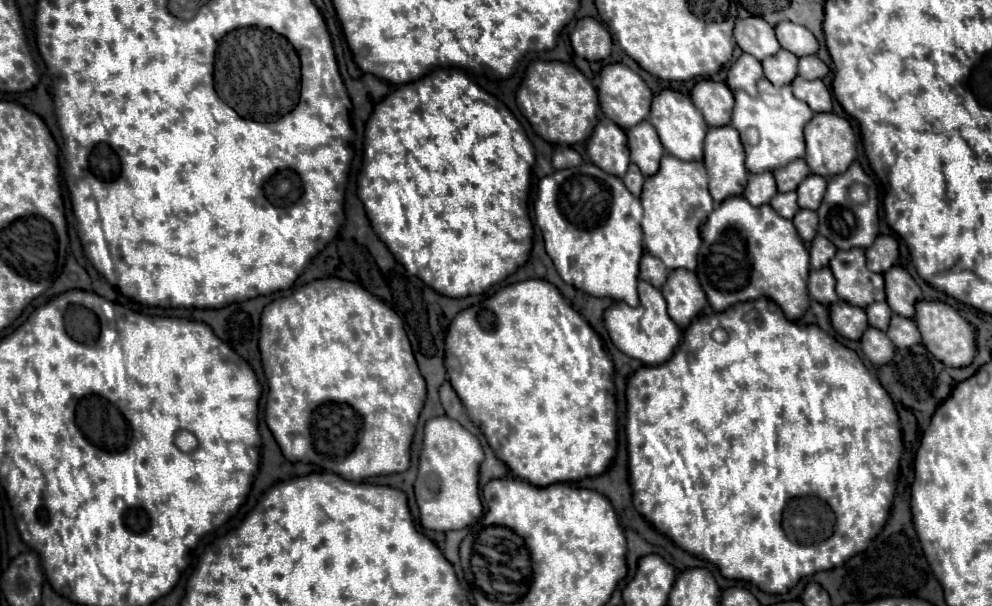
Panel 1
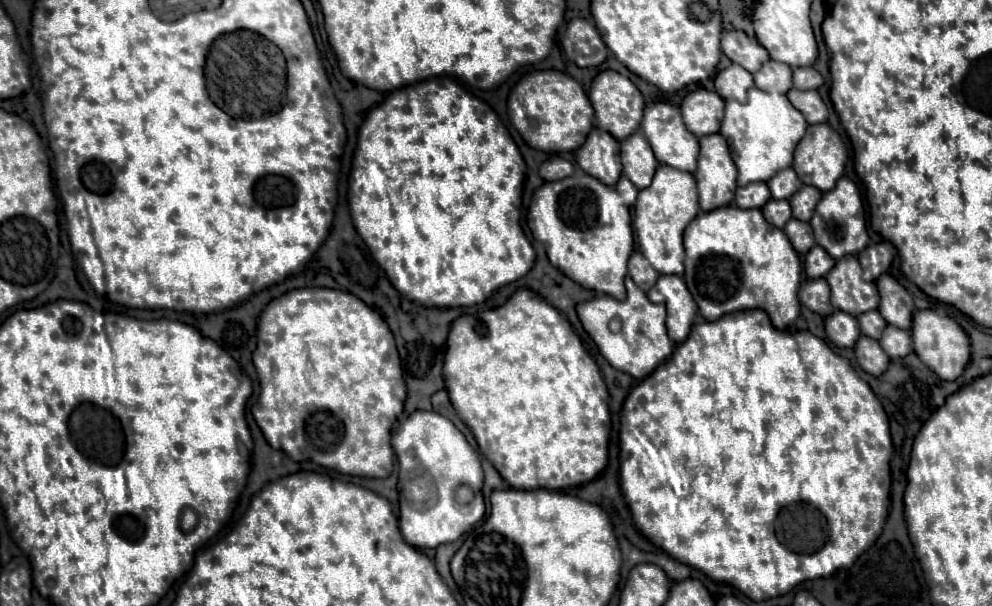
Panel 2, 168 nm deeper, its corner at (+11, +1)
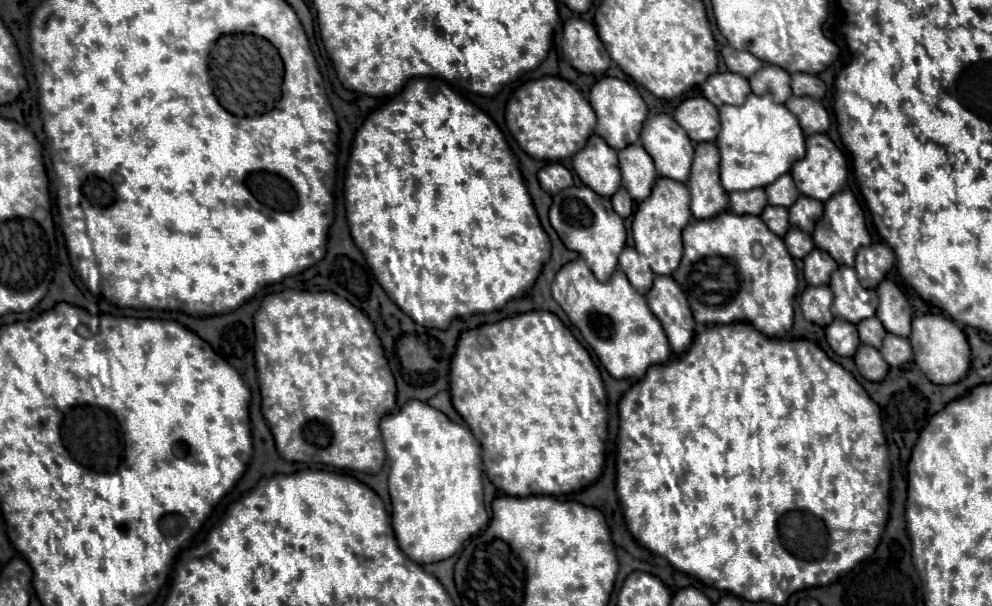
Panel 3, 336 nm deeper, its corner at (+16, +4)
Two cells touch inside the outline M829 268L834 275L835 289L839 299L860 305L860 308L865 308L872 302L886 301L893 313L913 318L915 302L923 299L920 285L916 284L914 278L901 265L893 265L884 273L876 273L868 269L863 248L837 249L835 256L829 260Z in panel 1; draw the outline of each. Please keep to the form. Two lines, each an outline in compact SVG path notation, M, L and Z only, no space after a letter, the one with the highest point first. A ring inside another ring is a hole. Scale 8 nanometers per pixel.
M837 249L835 256L829 260L829 268L834 275L839 299L860 305L860 308L872 302L885 301L883 273L868 269L865 249Z
M899 264L893 265L884 272L883 278L885 301L890 305L892 312L899 316L913 318L915 302L923 299L920 285L916 284L914 278Z

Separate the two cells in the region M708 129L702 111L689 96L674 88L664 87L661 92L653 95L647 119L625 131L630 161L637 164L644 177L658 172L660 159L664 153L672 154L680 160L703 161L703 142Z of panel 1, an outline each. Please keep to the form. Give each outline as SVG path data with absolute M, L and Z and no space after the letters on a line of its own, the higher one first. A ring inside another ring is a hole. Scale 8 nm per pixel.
M664 87L661 92L653 95L647 120L652 127L656 128L665 153L672 154L680 160L703 161L703 142L709 126L707 126L702 111L696 107L689 96L674 88Z
M647 119L632 125L625 131L631 162L637 164L644 177L652 176L659 170L660 159L665 149L656 133L656 128Z

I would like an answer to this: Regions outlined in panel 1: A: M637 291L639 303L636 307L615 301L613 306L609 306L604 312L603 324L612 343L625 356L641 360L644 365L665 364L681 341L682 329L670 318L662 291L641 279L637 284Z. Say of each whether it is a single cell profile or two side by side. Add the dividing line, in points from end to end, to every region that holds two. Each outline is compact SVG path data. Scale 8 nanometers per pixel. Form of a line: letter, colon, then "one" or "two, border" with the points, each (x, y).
A: one

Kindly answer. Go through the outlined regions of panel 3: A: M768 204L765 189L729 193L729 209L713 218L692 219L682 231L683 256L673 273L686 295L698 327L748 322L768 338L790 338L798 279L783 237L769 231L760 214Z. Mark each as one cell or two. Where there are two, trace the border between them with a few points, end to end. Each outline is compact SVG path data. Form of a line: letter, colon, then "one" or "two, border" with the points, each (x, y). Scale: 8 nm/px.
A: two, border (729, 210), (741, 214), (759, 215)

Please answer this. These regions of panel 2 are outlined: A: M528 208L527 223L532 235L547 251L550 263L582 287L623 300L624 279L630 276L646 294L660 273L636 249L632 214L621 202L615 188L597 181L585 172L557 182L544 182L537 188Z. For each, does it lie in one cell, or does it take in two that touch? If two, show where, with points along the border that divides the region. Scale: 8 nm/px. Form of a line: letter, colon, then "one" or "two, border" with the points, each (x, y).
A: two, border (635, 248), (630, 253), (626, 263), (628, 275)

